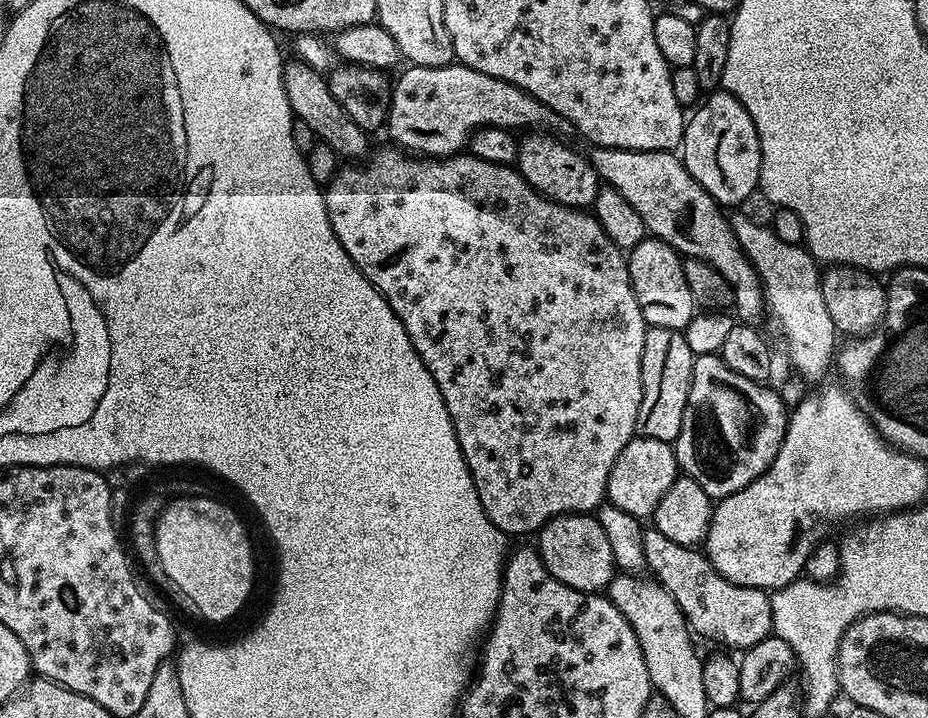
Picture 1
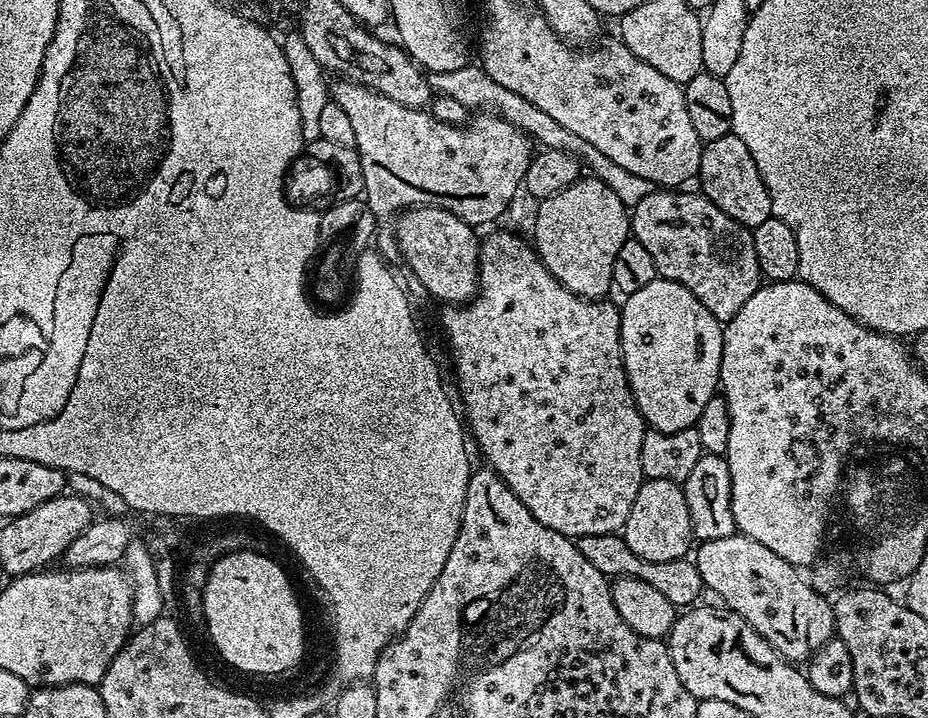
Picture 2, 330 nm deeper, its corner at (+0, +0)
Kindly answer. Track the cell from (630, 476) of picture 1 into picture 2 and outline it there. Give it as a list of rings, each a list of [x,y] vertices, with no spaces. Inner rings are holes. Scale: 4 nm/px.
[[[666,478],[645,479],[638,490],[638,498],[634,498],[634,506],[630,506],[630,518],[626,518],[622,535],[626,546],[630,546],[630,550],[646,562],[685,559],[693,547],[694,537],[683,487],[677,481]]]

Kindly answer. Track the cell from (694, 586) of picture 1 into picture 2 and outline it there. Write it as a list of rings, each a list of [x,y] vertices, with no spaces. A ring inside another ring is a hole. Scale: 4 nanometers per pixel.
[[[611,532],[610,534],[586,534],[576,540],[578,550],[599,570],[603,576],[615,578],[617,576],[633,576],[640,578],[642,582],[650,582],[654,590],[662,590],[666,598],[677,610],[687,609],[695,605],[700,592],[705,591],[702,578],[698,574],[695,563],[691,559],[675,560],[674,562],[646,562],[626,546],[623,535]]]

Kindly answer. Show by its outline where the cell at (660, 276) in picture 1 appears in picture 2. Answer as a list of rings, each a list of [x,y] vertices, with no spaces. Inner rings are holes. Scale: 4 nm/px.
[[[663,278],[651,280],[647,286],[642,286],[642,290],[634,290],[634,294],[624,296],[622,302],[624,304],[622,303],[620,308],[620,345],[622,346],[624,369],[628,375],[630,390],[636,399],[638,410],[644,416],[645,425],[653,432],[665,432],[666,434],[674,434],[678,430],[695,428],[698,418],[702,418],[702,410],[706,410],[706,402],[710,402],[710,398],[717,395],[720,388],[722,342],[724,341],[724,329],[721,321],[716,320],[714,314],[710,314],[710,310],[706,310],[706,306],[702,306],[702,302],[698,302],[698,298],[694,298],[694,294],[690,294],[690,290],[686,290],[686,286]]]

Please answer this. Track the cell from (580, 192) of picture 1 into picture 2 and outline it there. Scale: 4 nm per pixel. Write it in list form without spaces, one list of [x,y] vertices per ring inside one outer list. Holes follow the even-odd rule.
[[[588,174],[535,205],[532,236],[540,260],[574,294],[599,301],[613,291],[612,267],[622,242],[630,238],[630,212],[605,182]]]

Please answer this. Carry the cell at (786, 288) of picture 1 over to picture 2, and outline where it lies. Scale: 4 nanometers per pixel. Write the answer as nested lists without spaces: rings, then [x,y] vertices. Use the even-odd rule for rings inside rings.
[[[469,62],[459,67],[458,70],[436,72],[436,80],[428,80],[433,91],[443,96],[454,98],[460,102],[467,110],[477,110],[480,112],[489,112],[500,115],[504,121],[510,122],[515,128],[523,132],[524,135],[536,141],[541,147],[562,150],[579,160],[581,165],[597,180],[606,183],[610,190],[614,190],[614,194],[620,198],[625,207],[631,208],[637,205],[642,198],[646,198],[656,190],[656,186],[649,179],[641,178],[638,174],[633,174],[628,170],[618,166],[616,162],[607,158],[606,154],[602,154],[600,150],[595,149],[586,138],[581,138],[578,134],[571,133],[566,126],[561,126],[550,114],[543,113],[542,110],[534,106],[532,102],[528,102],[521,95],[514,94],[513,91],[506,90],[499,86],[498,82],[494,82],[484,68],[478,64]]]

